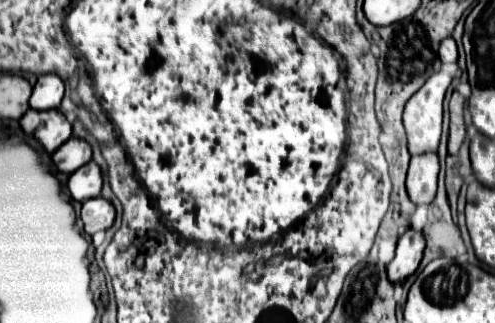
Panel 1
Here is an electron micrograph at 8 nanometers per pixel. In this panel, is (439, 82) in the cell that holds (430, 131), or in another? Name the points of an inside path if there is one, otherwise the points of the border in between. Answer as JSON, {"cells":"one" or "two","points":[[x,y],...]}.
{"cells":"one","points":[[426,130]]}

